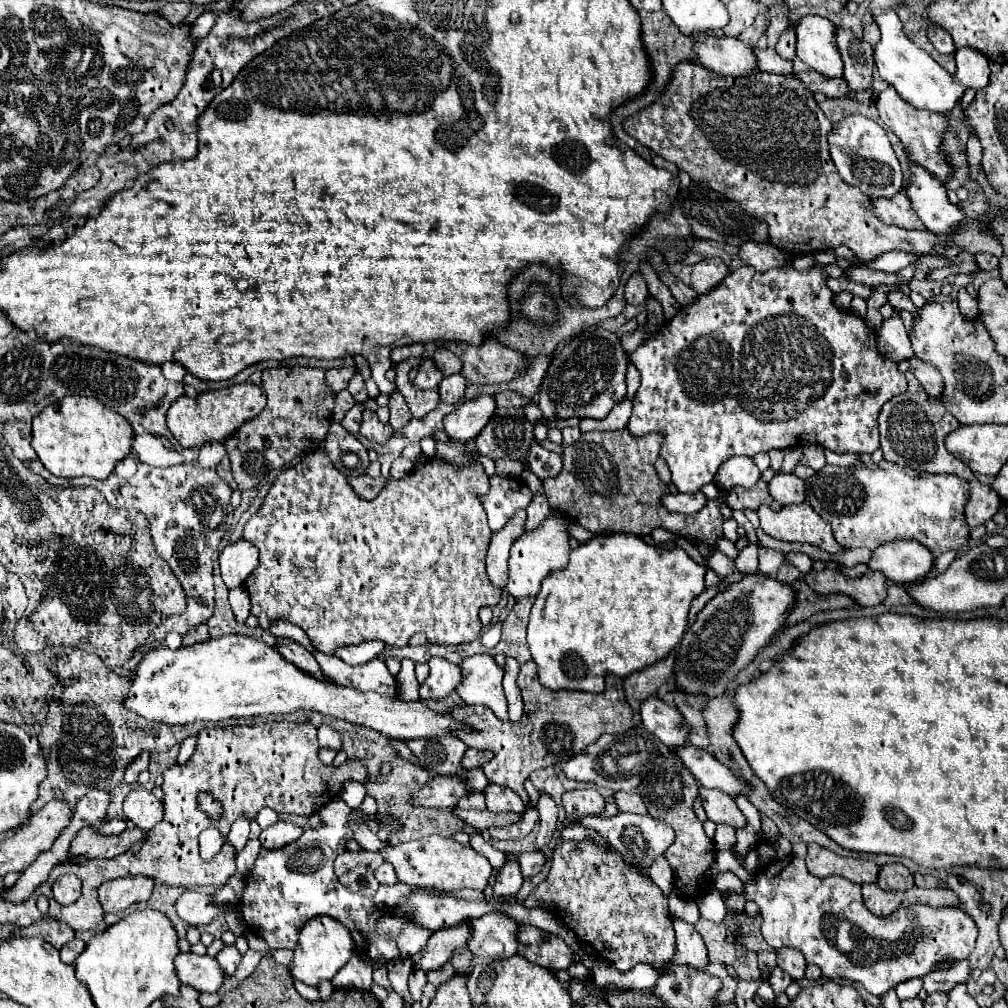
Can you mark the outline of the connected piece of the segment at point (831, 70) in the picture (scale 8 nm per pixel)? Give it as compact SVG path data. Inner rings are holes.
M803 15L795 23L797 57L809 67L829 77L843 75L843 63L833 45L833 23L819 15Z

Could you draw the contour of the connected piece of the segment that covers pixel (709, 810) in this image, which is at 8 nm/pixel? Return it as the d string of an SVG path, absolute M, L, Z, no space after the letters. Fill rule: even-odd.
M705 787L699 789L699 795L703 797L703 809L707 817L713 823L725 823L735 829L745 827L745 817L731 795L725 795L723 791L717 789L705 789Z

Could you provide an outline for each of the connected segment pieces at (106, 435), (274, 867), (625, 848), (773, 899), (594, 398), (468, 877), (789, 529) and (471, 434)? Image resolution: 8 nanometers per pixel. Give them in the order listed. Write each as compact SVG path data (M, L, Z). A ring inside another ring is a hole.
M63 397L33 417L31 447L55 477L107 479L115 463L129 455L133 431L125 417L105 409L93 397Z
M331 799L325 807L321 807L319 811L315 811L309 817L307 827L303 829L303 835L289 843L289 847L281 847L281 849L273 849L273 851L265 851L261 849L253 871L245 877L245 889L241 895L241 901L237 903L237 909L245 921L245 925L249 929L253 929L255 933L259 933L271 949L295 949L297 939L299 939L299 931L301 927L319 915L329 915L333 919L337 919L339 923L343 923L353 937L353 943L357 947L357 953L361 957L367 957L371 961L375 959L385 959L385 961L393 961L393 959L403 959L403 957L411 957L417 951L421 951L421 947L425 947L427 939L431 937L431 931L423 925L419 925L417 921L411 919L411 913L397 913L397 911L389 911L389 909L381 909L375 905L373 897L363 897L363 895L353 895L349 889L345 889L334 871L335 857L339 853L345 853L347 849L347 841L353 839L353 829L347 825L349 817L351 817L353 809L341 799Z
M617 813L613 817L597 817L597 819L587 819L583 825L595 829L603 839L607 839L611 843L611 847L629 863L647 869L651 867L651 863L663 855L667 851L667 847L673 843L675 839L675 831L665 825L655 821L651 815L637 815L637 813Z
M787 855L787 857L783 857L783 859L777 859L777 861L769 863L765 869L761 869L761 871L757 873L757 879L755 879L753 883L745 885L745 891L747 891L745 895L731 893L729 899L725 899L725 903L727 903L729 911L733 911L733 909L741 911L741 909L745 907L745 901L757 901L757 905L759 905L759 913L761 913L761 919L763 919L763 927L761 927L761 931L763 931L765 941L767 941L773 949L781 949L781 947L797 947L797 949L805 955L807 963L815 963L815 965L821 967L821 971L823 971L825 977L831 977L831 979L835 979L835 977L847 977L847 979L851 979L851 981L855 981L855 983L861 983L861 985L863 985L869 993L873 993L873 995L883 995L885 991L889 991L889 987L895 987L897 983L901 983L901 981L905 981L905 979L925 977L927 973L933 971L933 967L935 967L937 963L941 963L941 961L945 961L945 959L953 959L953 961L967 959L967 957L971 955L971 951L975 949L977 925L973 923L973 919L971 919L963 909L957 909L957 907L945 907L945 909L939 909L939 915L933 915L933 913L931 913L931 915L925 915L925 913L921 913L921 911L915 909L915 911L913 911L913 917L911 917L911 923L913 923L913 927L911 927L911 931L909 931L911 935L909 935L909 939L899 941L901 937L899 937L897 927L901 927L901 923L899 923L899 925L893 923L895 917L897 917L899 913L893 913L891 917L877 917L877 915L873 915L873 913L863 905L861 889L859 889L857 883L849 883L847 879L843 879L843 877L839 877L839 875L829 875L829 877L825 877L825 879L819 879L819 877L811 875L811 873L807 871L807 867L805 867L805 861L799 859L799 857L795 857L795 855Z
M589 327L553 353L539 389L539 409L545 419L603 419L619 401L625 399L625 373L627 353L623 351L619 337L603 327Z
M361 827L361 831L357 831L357 835L355 835L355 841L359 841L363 845L363 849L367 849L367 851L381 853L381 857L395 867L399 881L403 881L407 885L423 887L423 889L455 891L455 889L469 887L469 889L483 891L487 887L491 871L493 871L493 867L485 855L477 853L469 845L463 847L455 839L443 839L439 835L429 835L429 837L417 839L417 841L389 845L389 843L381 843L381 839L373 831L369 831L369 827Z
M807 501L799 505L785 505L779 511L759 507L759 519L761 529L773 539L789 543L809 543L821 547L831 555L843 549L835 541L831 525L823 521Z
M481 395L471 401L465 401L445 417L445 431L451 439L467 443L483 431L493 411L495 411L495 399L491 395Z

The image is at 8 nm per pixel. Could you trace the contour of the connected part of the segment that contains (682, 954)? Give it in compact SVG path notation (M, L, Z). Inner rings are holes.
M675 919L675 937L675 963L693 965L697 969L703 969L708 964L709 953L695 925Z

